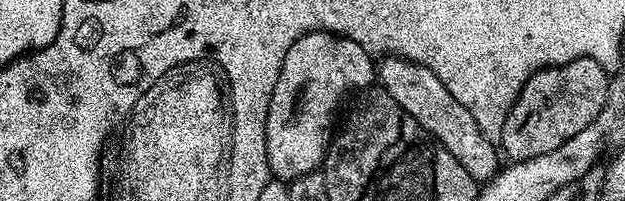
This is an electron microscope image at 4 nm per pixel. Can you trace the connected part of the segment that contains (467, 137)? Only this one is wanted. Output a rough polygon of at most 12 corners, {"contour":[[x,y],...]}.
{"contour":[[386,56],[385,89],[474,181],[498,146],[428,67]]}

